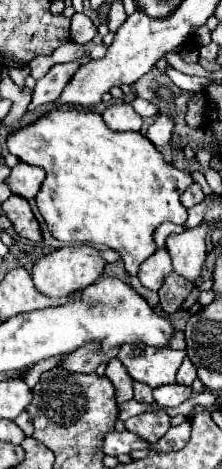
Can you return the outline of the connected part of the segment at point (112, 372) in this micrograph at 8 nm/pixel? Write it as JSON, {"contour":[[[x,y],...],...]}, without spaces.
{"contour":[[[111,359],[111,361],[107,363],[105,375],[111,379],[111,383],[113,383],[113,387],[115,387],[115,399],[117,399],[117,403],[123,403],[123,401],[133,399],[133,381],[131,381],[131,377],[127,375],[127,371],[125,371],[125,367],[121,365],[119,359]]]}

